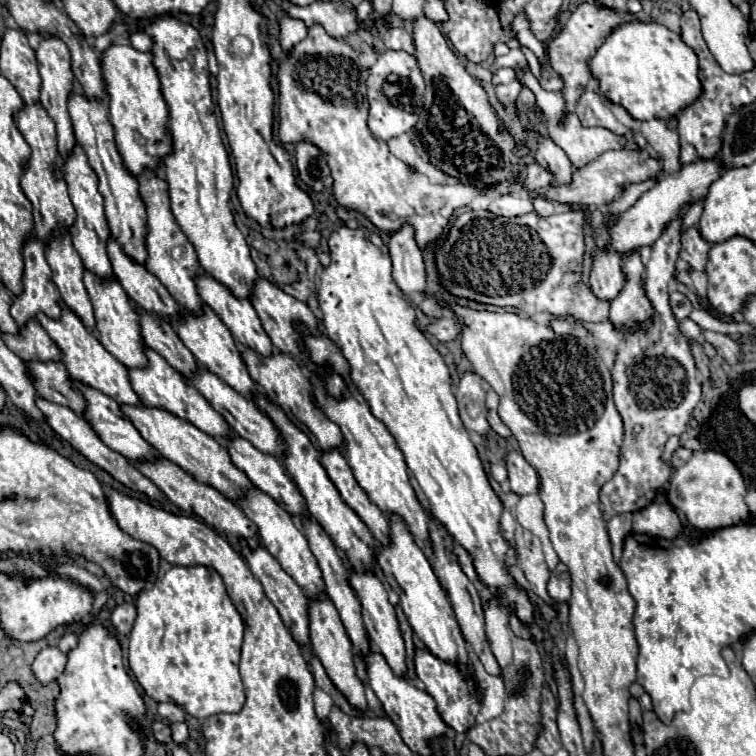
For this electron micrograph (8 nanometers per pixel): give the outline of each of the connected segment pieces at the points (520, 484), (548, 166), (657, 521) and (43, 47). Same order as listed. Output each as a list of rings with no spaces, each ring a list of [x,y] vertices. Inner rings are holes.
[[[509,452],[505,458],[505,466],[509,472],[511,490],[515,494],[539,494],[539,476],[519,452]]]
[[[539,138],[535,160],[553,176],[553,184],[569,184],[573,176],[573,166],[565,152],[553,144],[549,138]]]
[[[651,502],[649,506],[633,514],[633,532],[673,540],[681,532],[681,522],[669,502]]]
[[[41,36],[39,48],[37,52],[37,62],[39,62],[39,76],[41,76],[41,96],[39,102],[43,104],[43,108],[49,112],[49,116],[55,122],[57,128],[57,148],[59,154],[65,158],[71,148],[75,146],[75,136],[73,136],[73,128],[71,128],[71,118],[67,112],[67,96],[73,90],[73,72],[71,72],[71,58],[69,58],[69,50],[65,46],[65,42],[57,36]]]

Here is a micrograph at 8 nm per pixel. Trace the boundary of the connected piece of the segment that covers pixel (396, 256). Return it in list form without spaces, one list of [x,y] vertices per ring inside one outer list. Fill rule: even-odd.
[[[403,224],[397,232],[389,236],[389,254],[397,286],[405,294],[423,292],[425,290],[423,252],[415,242],[415,232],[411,224]]]

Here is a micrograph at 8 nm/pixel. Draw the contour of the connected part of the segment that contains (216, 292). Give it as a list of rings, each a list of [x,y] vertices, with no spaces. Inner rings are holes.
[[[205,272],[197,274],[197,292],[201,292],[201,300],[211,306],[211,310],[225,322],[225,326],[241,344],[263,356],[273,352],[273,342],[265,334],[249,300],[237,298],[225,284],[217,282]]]

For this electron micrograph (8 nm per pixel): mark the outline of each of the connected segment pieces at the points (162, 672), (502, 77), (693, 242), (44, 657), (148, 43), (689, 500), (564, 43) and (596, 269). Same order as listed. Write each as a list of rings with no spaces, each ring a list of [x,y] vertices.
[[[173,566],[165,576],[157,578],[153,588],[139,592],[135,606],[137,618],[129,634],[129,668],[149,698],[155,702],[175,702],[199,720],[243,708],[245,690],[239,676],[239,656],[245,624],[215,568]]]
[[[501,68],[501,70],[493,72],[491,84],[493,84],[493,86],[497,86],[497,84],[509,84],[509,82],[513,82],[513,80],[515,80],[513,68]]]
[[[693,226],[689,228],[683,236],[681,236],[681,252],[679,252],[679,258],[687,262],[689,270],[699,270],[703,272],[705,270],[705,264],[707,264],[707,254],[709,254],[709,248],[711,244],[705,242],[699,234],[699,230]]]
[[[49,646],[43,648],[35,658],[33,672],[41,684],[47,684],[65,670],[65,664],[67,664],[67,652],[61,652],[57,646]]]
[[[133,32],[131,34],[131,46],[139,52],[151,52],[151,46],[153,46],[153,40],[149,36],[145,36],[143,32]]]
[[[699,450],[687,464],[673,472],[667,500],[679,508],[695,528],[715,530],[739,524],[749,516],[749,508],[743,500],[745,492],[747,488],[741,472],[725,454],[715,450]]]
[[[579,4],[573,14],[569,16],[567,24],[559,30],[555,38],[549,40],[547,44],[547,58],[551,68],[561,76],[563,80],[563,100],[565,100],[565,112],[575,112],[577,100],[585,92],[585,62],[593,54],[593,50],[605,40],[605,36],[619,24],[619,14],[611,8],[603,8],[597,4]]]
[[[597,250],[591,268],[591,290],[599,300],[615,300],[625,286],[625,274],[621,268],[621,258],[617,254],[607,254]]]

